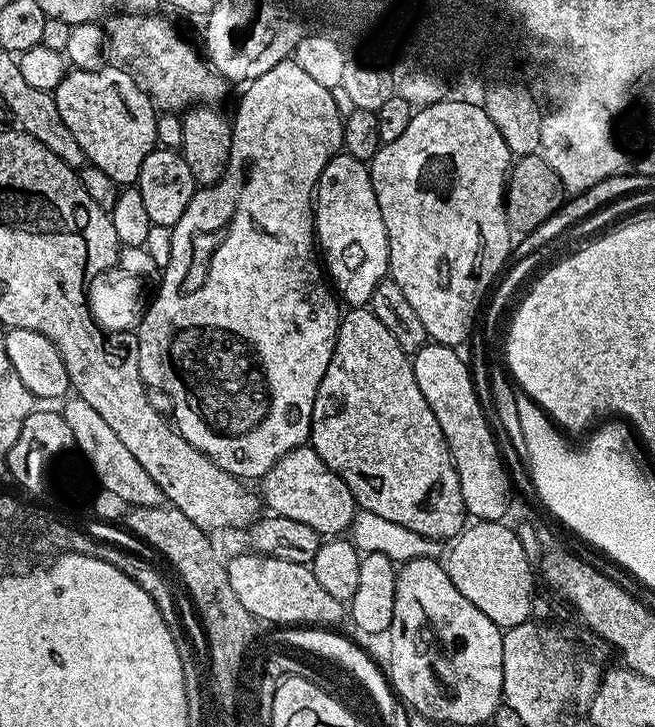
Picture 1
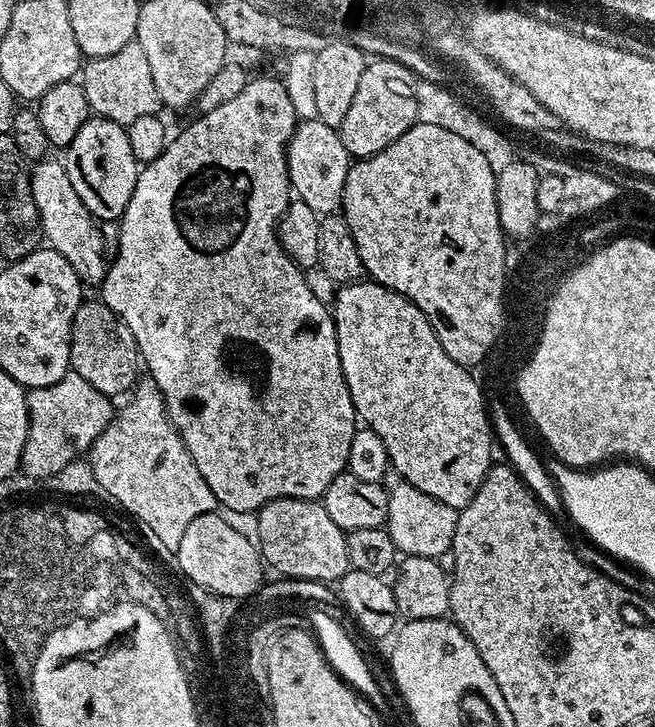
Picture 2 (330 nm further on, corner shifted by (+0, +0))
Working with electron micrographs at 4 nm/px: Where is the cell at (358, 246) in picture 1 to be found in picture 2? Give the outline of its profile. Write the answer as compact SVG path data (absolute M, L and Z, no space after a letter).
M323 122L305 123L304 128L300 131L300 136L297 138L295 148L292 151L292 177L294 178L294 182L296 183L296 196L299 197L299 199L303 201L303 203L314 206L314 210L318 210L318 214L325 218L341 215L341 213L345 211L346 205L348 203L348 187L350 186L350 182L352 181L353 167L354 157L352 155L352 151L350 151L348 148L348 143L346 143L344 140L343 132L334 130L330 126L326 126Z

